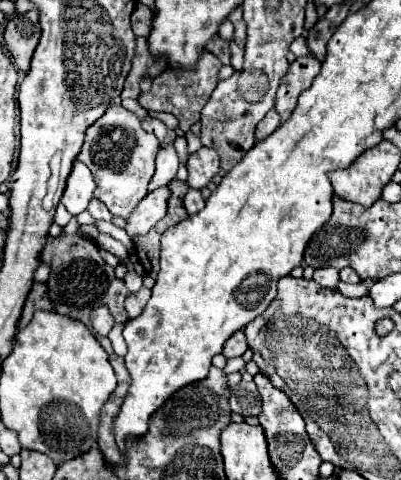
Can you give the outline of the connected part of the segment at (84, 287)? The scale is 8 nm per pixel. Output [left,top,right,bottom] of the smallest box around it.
[39,235,129,329]

